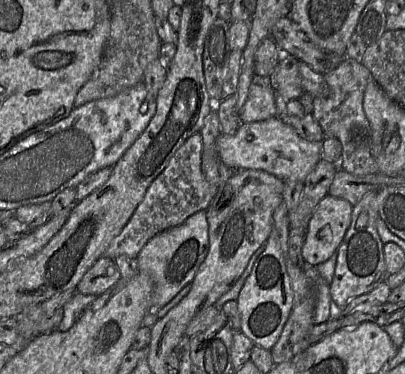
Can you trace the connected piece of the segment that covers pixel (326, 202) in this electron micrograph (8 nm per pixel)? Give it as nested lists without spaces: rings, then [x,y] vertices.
[[[326,195],[319,202],[309,221],[302,246],[306,263],[317,266],[333,255],[351,224],[353,207],[347,200],[331,195]]]

